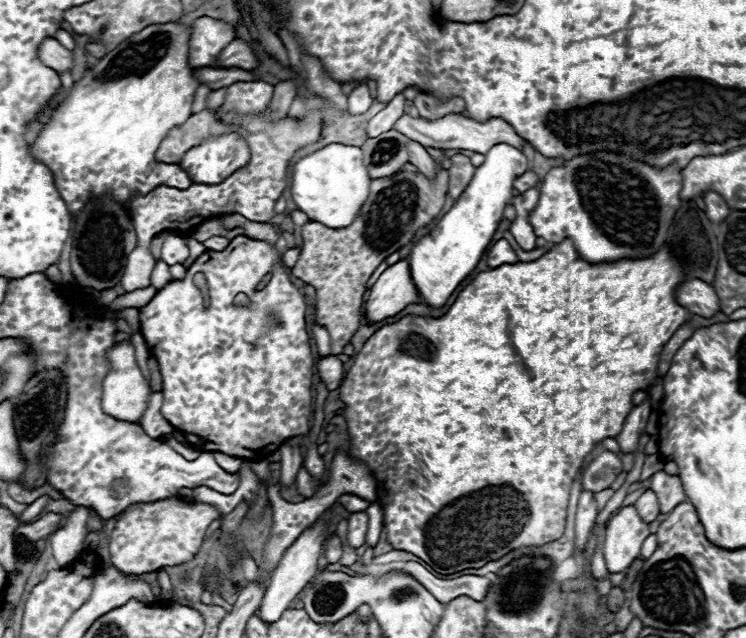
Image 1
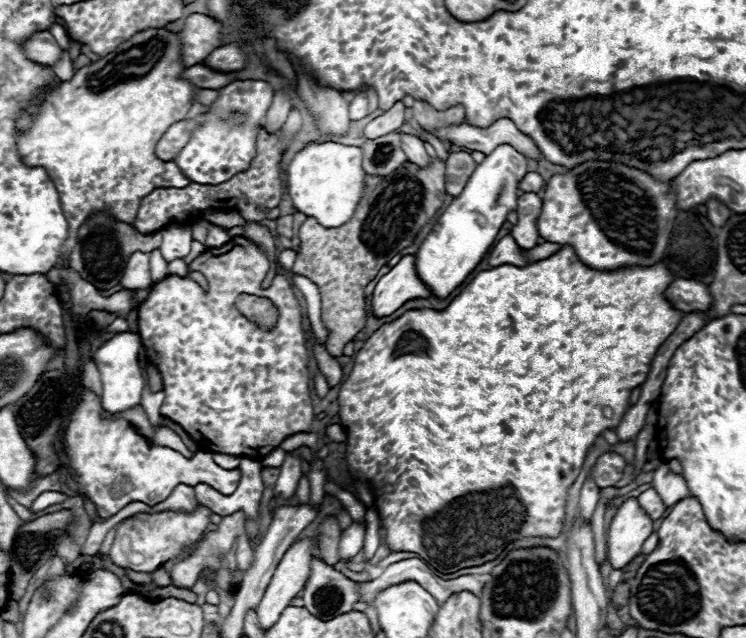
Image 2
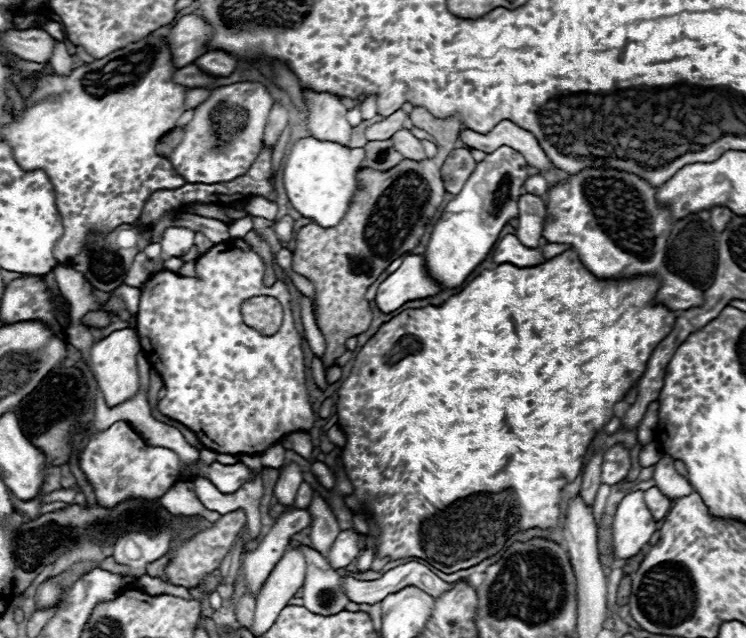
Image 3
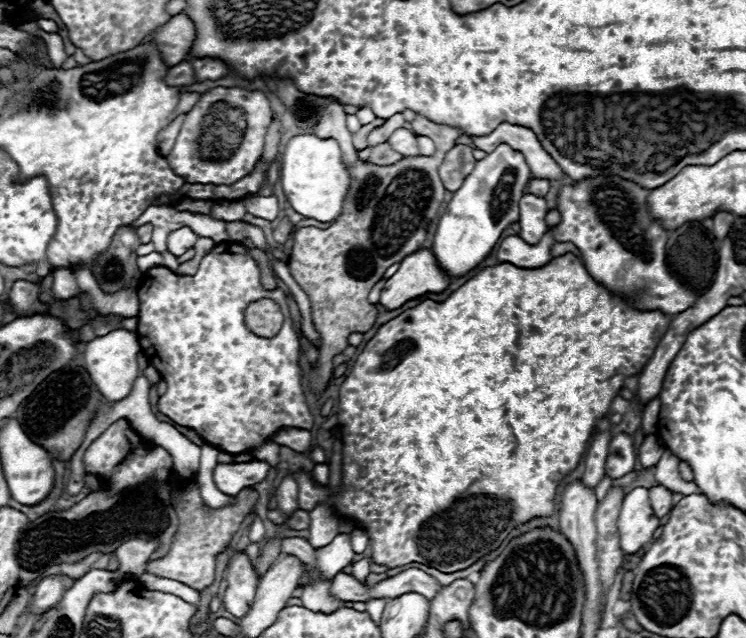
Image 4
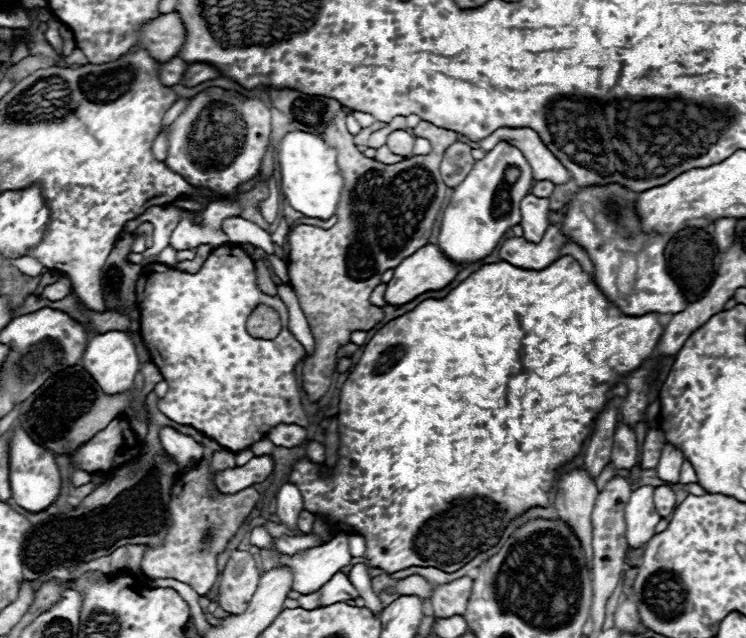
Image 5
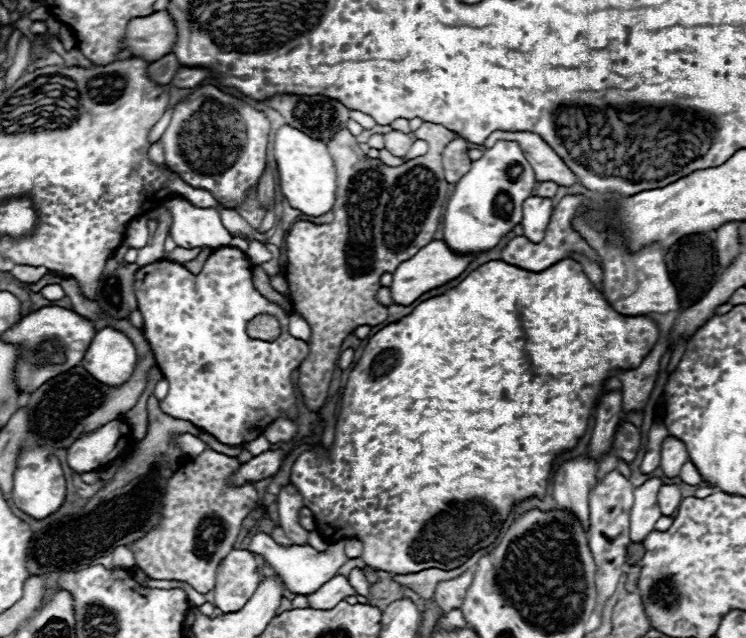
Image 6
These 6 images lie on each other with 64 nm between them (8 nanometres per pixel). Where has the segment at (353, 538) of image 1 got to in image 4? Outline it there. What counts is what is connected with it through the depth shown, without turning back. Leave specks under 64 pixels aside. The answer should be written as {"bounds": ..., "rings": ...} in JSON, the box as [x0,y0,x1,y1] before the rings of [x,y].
{"bounds":[316,534,356,578],"rings":[[[338,534],[328,546],[316,550],[316,568],[318,572],[322,572],[324,576],[332,578],[334,574],[342,572],[344,566],[354,562],[356,552],[352,550],[352,542],[350,542],[350,534]]]}

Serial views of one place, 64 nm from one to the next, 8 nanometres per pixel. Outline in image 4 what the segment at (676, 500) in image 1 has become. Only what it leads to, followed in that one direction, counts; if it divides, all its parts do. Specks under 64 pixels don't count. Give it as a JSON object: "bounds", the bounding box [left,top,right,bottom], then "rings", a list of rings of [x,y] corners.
{"bounds":[654,450,698,496],"rings":[[[664,450],[660,462],[654,466],[654,478],[660,486],[664,486],[666,490],[670,490],[672,494],[678,492],[682,496],[688,496],[692,492],[698,492],[698,488],[692,482],[682,480],[680,472],[678,472],[678,460],[670,450]]]}

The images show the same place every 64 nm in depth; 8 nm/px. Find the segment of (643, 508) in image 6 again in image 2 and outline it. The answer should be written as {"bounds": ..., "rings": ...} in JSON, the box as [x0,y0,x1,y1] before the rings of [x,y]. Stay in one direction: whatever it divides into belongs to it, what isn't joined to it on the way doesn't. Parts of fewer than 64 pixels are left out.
{"bounds":[608,498,652,570],"rings":[[[636,498],[622,502],[608,528],[608,562],[614,570],[622,570],[640,554],[644,540],[652,534],[652,520],[644,514]]]}

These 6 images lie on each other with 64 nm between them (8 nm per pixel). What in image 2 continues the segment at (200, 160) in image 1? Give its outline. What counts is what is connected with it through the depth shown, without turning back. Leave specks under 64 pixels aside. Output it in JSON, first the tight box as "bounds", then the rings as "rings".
{"bounds":[174,80,274,184],"rings":[[[236,80],[236,82],[220,88],[218,100],[206,112],[204,126],[192,134],[192,142],[188,142],[188,146],[184,146],[184,150],[174,160],[178,164],[178,168],[182,170],[182,174],[190,182],[196,182],[196,184],[222,184],[228,178],[232,178],[234,174],[238,174],[240,170],[246,170],[250,166],[252,158],[256,156],[254,142],[256,142],[258,126],[260,126],[266,110],[272,104],[272,96],[274,96],[272,86],[262,80]]]}

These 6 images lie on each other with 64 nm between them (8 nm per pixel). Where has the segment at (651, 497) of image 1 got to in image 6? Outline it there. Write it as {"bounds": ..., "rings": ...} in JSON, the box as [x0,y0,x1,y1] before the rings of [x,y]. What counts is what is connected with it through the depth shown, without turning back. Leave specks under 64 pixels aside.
{"bounds":[656,484,682,516],"rings":[[[674,484],[662,486],[662,488],[658,490],[656,502],[658,502],[658,506],[660,506],[662,516],[672,516],[672,514],[676,512],[676,508],[680,506],[680,500],[682,500],[682,498],[680,498],[680,488],[674,486]]]}

